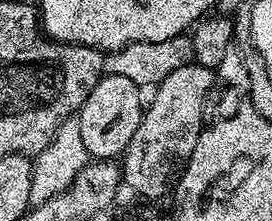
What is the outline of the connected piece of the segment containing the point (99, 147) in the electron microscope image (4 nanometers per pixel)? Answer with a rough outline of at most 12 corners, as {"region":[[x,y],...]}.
{"region":[[106,74],[75,115],[90,159],[124,155],[142,87]]}

